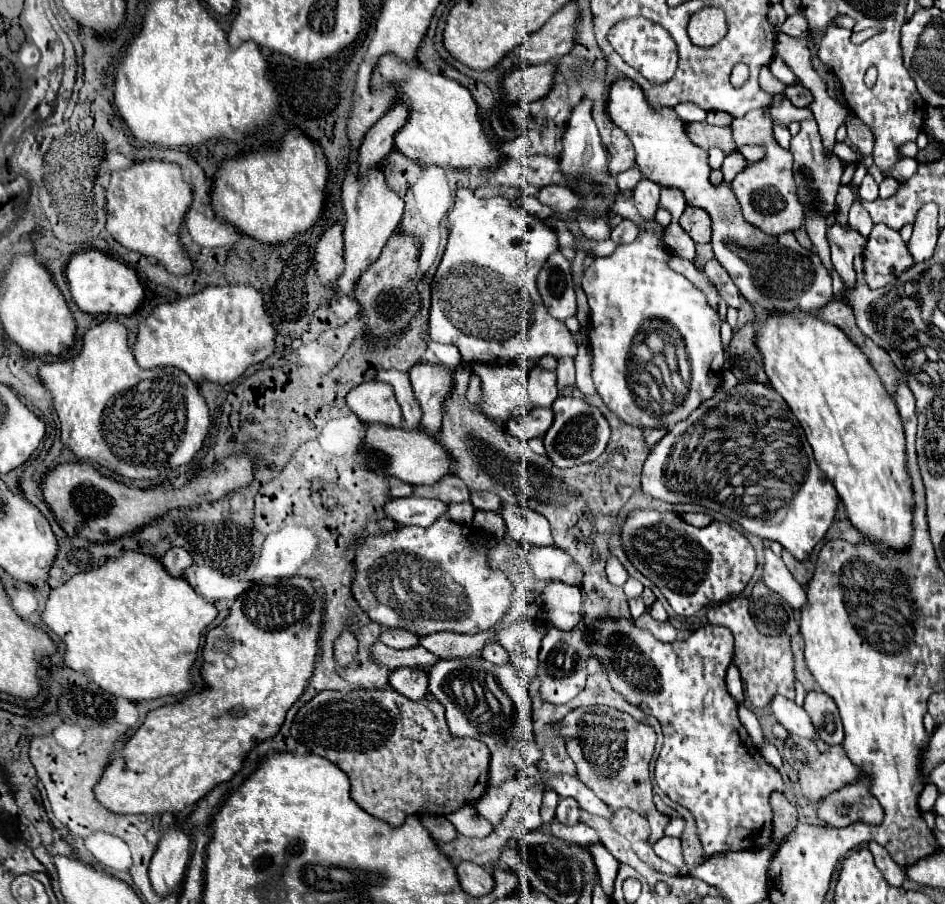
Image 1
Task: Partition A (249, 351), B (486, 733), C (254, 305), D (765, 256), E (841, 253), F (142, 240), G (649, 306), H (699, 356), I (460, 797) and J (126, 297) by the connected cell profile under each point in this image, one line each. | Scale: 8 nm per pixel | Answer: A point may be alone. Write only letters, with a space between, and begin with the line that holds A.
A C
B
D
E
F
G H
I
J

